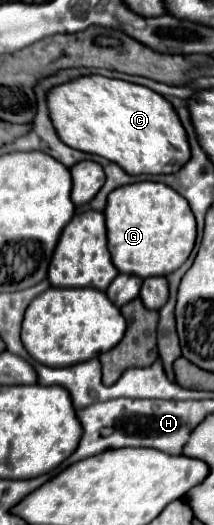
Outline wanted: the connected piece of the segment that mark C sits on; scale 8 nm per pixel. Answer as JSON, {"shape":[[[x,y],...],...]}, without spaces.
{"shape":[[[102,75],[78,77],[52,87],[46,93],[46,105],[64,145],[114,161],[130,175],[174,173],[190,157],[186,131],[172,105],[148,87]]]}

